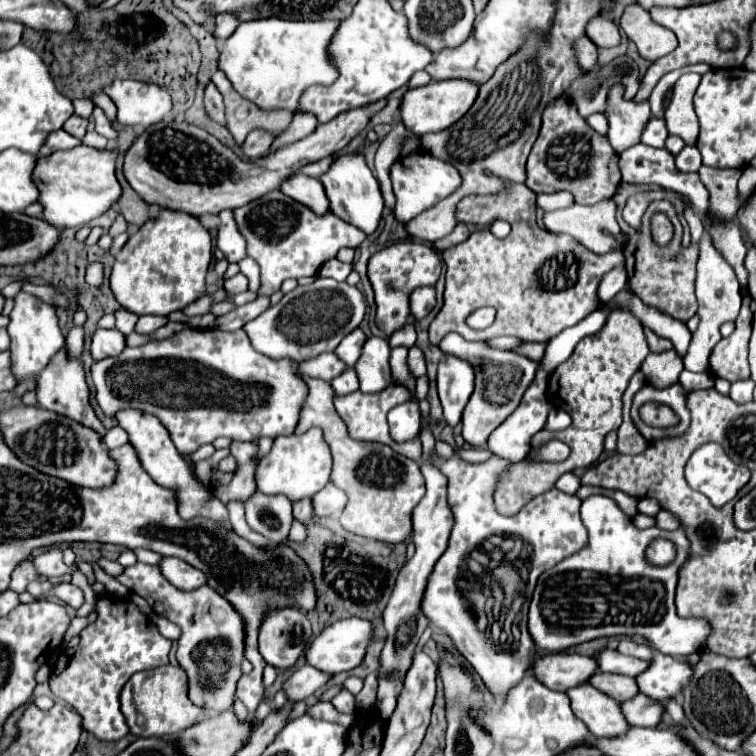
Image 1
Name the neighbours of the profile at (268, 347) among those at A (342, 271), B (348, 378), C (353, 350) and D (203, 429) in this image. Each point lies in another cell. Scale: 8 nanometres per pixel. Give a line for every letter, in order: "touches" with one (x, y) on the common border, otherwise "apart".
A: touches (332, 278)
B: apart
C: touches (345, 337)
D: touches (264, 353)

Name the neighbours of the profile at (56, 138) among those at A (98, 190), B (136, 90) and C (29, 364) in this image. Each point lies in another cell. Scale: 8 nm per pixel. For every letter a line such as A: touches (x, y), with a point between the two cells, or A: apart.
A: touches (58, 149)
B: apart
C: apart

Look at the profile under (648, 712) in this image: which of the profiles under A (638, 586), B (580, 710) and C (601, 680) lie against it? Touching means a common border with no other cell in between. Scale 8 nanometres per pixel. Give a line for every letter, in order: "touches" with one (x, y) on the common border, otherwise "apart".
A: apart
B: touches (623, 715)
C: touches (629, 697)

